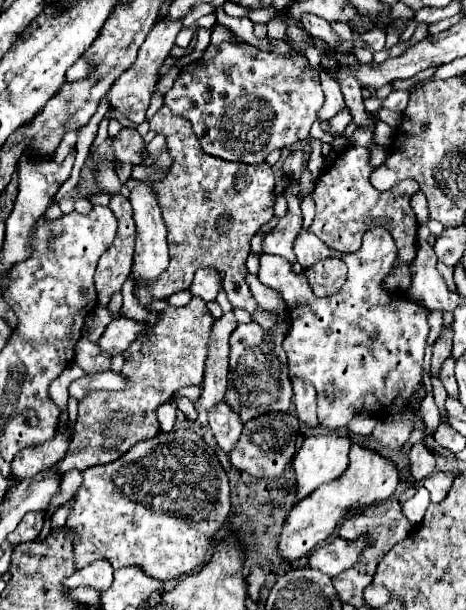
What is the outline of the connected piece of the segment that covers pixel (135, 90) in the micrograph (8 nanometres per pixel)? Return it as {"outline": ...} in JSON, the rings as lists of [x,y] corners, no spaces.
{"outline":[[[167,20],[155,22],[147,40],[139,48],[135,66],[131,66],[131,70],[125,70],[115,80],[111,90],[107,92],[109,106],[119,110],[123,116],[127,116],[135,124],[141,124],[145,120],[145,112],[147,112],[147,106],[149,106],[149,100],[151,100],[151,94],[153,94],[153,88],[155,88],[155,82],[157,82],[157,70],[163,64],[163,60],[169,56],[171,48],[175,46],[175,38],[177,38],[179,30],[181,30],[181,20],[177,20],[177,22],[167,22]]]}

